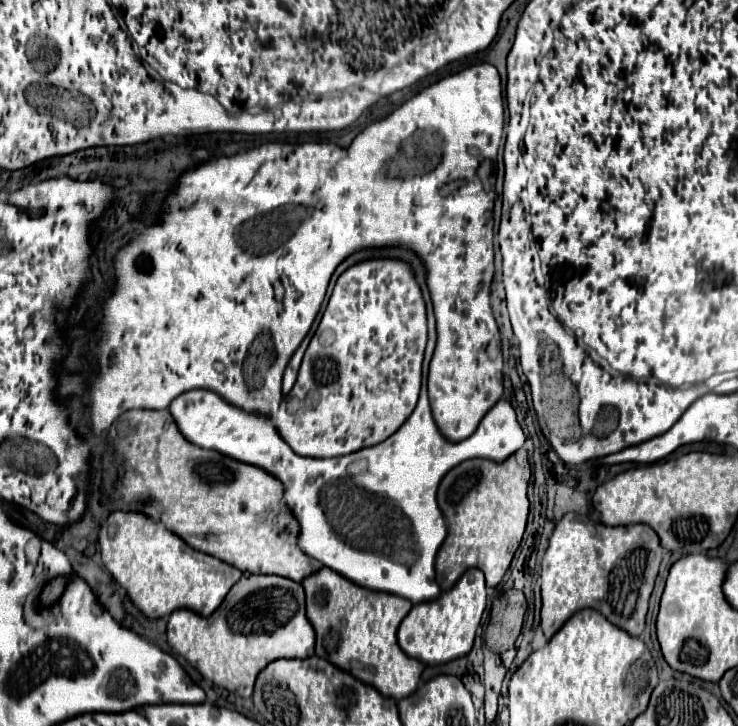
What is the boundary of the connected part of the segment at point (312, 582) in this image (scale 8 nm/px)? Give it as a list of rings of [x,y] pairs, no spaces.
[[[328,567],[304,577],[302,587],[306,591],[306,617],[316,631],[318,657],[372,685],[384,697],[404,699],[416,691],[424,665],[408,657],[396,639],[400,621],[412,609],[408,599],[364,589]]]

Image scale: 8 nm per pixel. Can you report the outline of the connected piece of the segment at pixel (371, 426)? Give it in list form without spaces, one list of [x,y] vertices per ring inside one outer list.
[[[368,259],[338,278],[322,321],[306,349],[292,397],[300,401],[296,413],[282,407],[272,423],[294,453],[304,457],[342,457],[386,441],[416,407],[422,383],[422,361],[428,341],[426,303],[412,267],[400,259]]]

